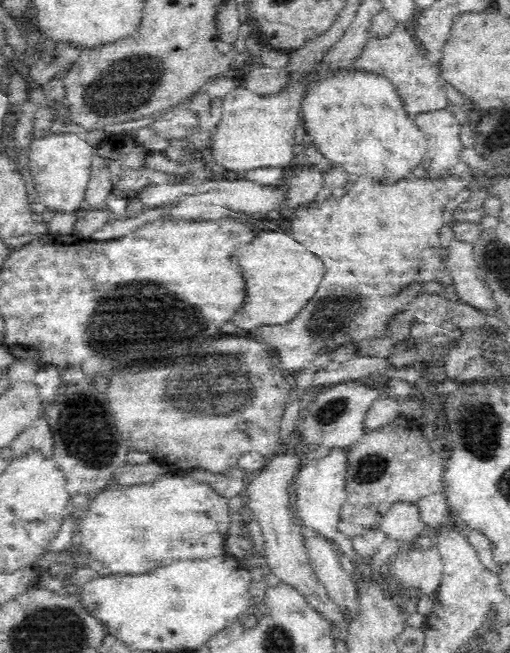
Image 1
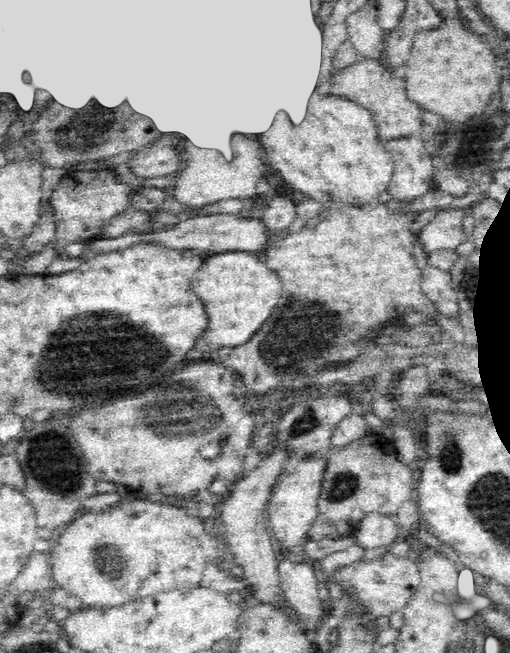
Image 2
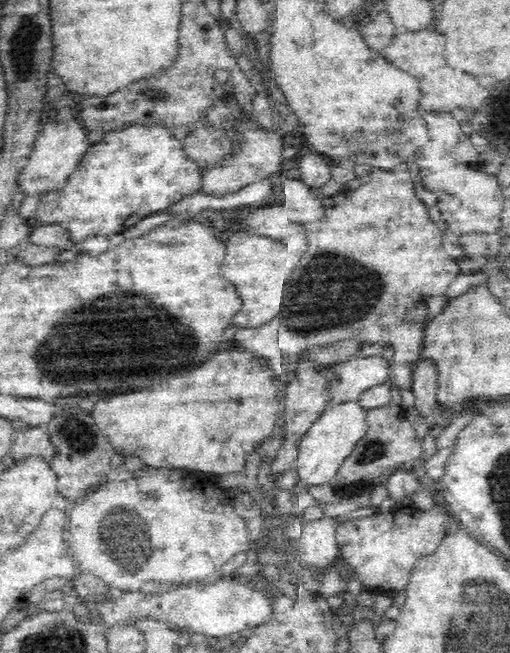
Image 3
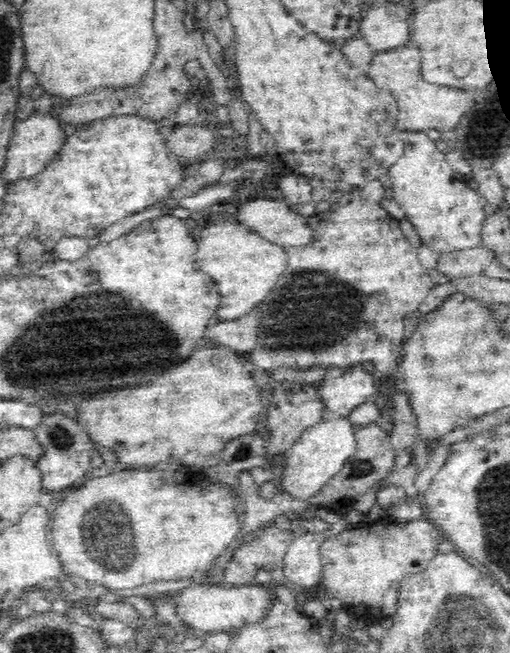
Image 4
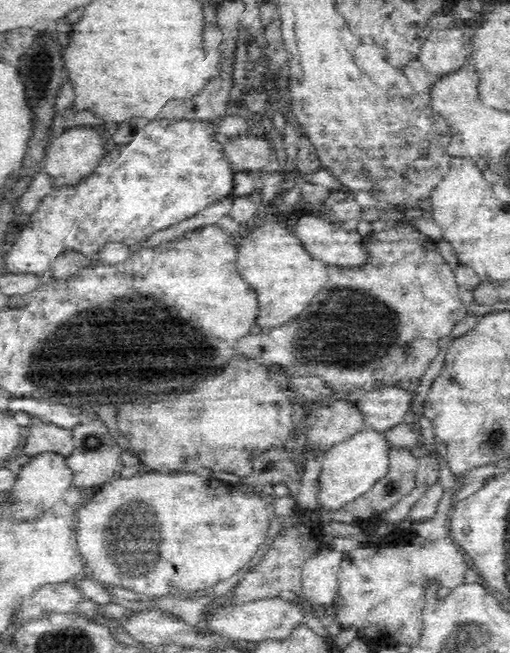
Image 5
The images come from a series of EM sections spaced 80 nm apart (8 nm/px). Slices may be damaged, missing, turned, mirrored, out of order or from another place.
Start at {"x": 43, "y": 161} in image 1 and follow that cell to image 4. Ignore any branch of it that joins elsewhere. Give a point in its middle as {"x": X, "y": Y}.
{"x": 37, "y": 140}

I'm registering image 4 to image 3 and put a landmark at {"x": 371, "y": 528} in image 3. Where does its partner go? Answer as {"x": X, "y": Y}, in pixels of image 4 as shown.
{"x": 356, "y": 546}

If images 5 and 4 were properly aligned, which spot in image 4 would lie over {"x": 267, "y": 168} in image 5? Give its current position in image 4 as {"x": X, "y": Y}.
{"x": 221, "y": 157}

